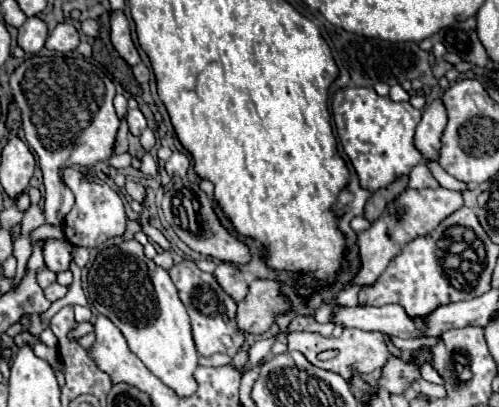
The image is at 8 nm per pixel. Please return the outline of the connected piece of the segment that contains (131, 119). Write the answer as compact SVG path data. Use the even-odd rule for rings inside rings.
M129 110L127 124L129 124L129 132L133 136L141 136L141 132L147 128L147 120L145 120L145 116L143 116L141 110Z

